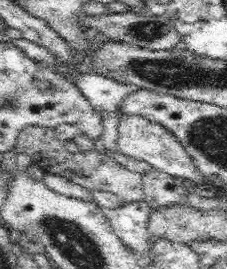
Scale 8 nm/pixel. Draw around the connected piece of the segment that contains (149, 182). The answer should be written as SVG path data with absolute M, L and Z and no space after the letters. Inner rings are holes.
M146 173L142 181L144 200L151 209L183 203L188 189L177 178L165 173Z

